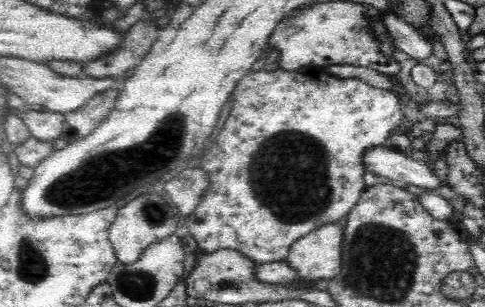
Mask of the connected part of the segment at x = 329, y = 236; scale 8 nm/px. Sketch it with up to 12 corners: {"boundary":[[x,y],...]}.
{"boundary":[[343,220],[292,244],[285,261],[298,279],[340,274]]}

